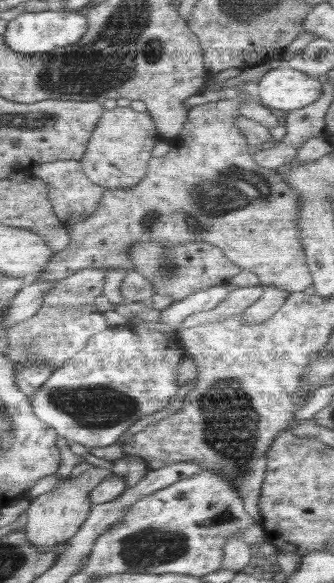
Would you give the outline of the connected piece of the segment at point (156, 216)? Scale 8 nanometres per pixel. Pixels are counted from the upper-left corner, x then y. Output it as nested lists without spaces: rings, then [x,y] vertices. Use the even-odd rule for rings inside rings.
[[[241,83],[235,88],[230,98],[218,102],[209,102],[203,105],[195,106],[188,111],[186,122],[183,124],[178,136],[170,140],[170,151],[161,158],[150,158],[148,172],[145,177],[138,183],[134,184],[130,188],[117,188],[116,190],[105,189],[103,192],[101,201],[99,202],[96,212],[89,216],[86,220],[77,222],[67,226],[67,233],[69,234],[69,242],[67,247],[60,252],[57,252],[48,261],[48,264],[37,274],[37,276],[30,277],[26,280],[28,282],[37,280],[45,280],[46,282],[53,282],[53,280],[62,280],[71,274],[74,274],[77,270],[83,268],[102,269],[104,267],[110,267],[111,269],[124,269],[126,272],[133,270],[133,262],[127,255],[127,250],[138,243],[143,242],[159,242],[163,247],[171,247],[182,243],[191,242],[208,242],[217,246],[222,252],[236,265],[238,265],[242,271],[247,270],[253,272],[260,281],[260,285],[272,284],[274,287],[284,288],[286,292],[303,292],[307,288],[313,285],[313,278],[310,274],[310,269],[306,264],[305,252],[302,243],[299,239],[299,233],[297,232],[297,214],[301,207],[301,196],[299,192],[290,186],[285,184],[284,168],[274,169],[266,168],[260,164],[254,162],[253,152],[251,152],[248,140],[245,139],[243,133],[233,123],[234,119],[240,115],[239,106],[247,101],[250,97],[248,94],[249,86],[258,86],[253,83]]]

